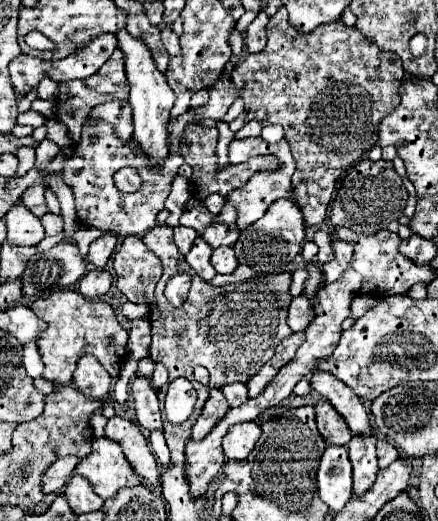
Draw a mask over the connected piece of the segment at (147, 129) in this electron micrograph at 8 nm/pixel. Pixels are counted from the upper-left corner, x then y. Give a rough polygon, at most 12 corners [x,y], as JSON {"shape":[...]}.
{"shape":[[126,29],[124,53],[134,139],[152,161],[169,156],[176,96],[152,53]]}

